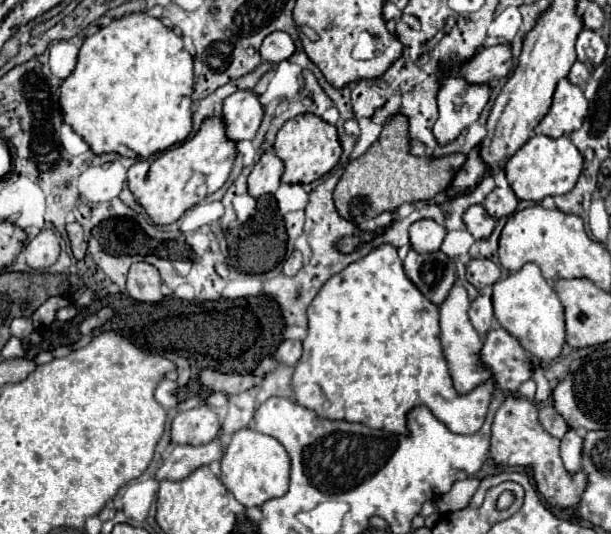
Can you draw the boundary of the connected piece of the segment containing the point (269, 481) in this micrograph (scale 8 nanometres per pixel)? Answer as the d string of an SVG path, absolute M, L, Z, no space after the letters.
M251 428L235 432L221 458L221 480L225 488L247 508L261 506L271 498L283 496L289 490L289 470L291 460L283 444L273 436L255 432Z

